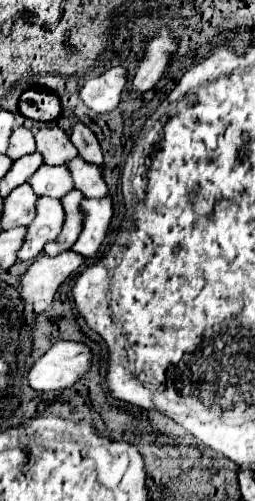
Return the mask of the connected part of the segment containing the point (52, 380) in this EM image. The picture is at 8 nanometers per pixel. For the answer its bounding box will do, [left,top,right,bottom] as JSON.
[29,341,93,391]

